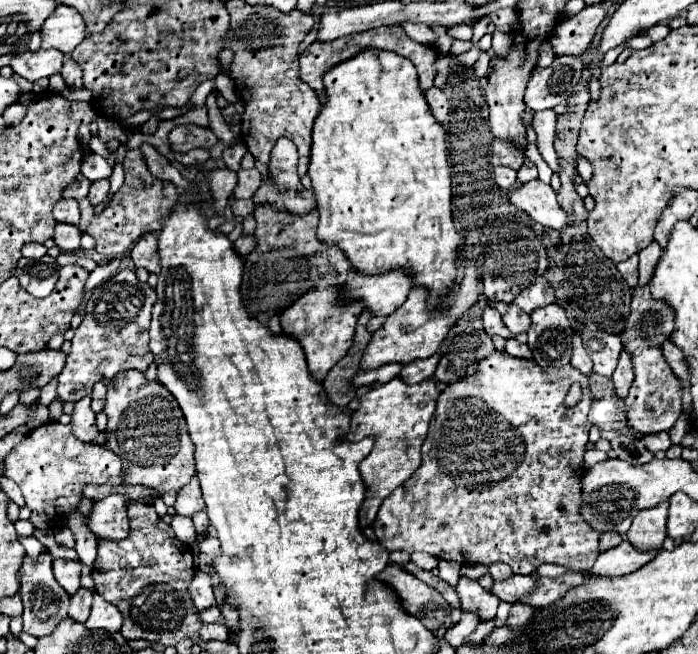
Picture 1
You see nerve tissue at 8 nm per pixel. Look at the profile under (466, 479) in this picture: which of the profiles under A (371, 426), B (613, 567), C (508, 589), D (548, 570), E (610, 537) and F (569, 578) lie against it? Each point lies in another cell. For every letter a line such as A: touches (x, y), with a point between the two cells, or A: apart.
A: touches (420, 458)
B: touches (594, 562)
C: touches (525, 574)
D: touches (553, 564)
E: touches (598, 542)
F: touches (576, 570)

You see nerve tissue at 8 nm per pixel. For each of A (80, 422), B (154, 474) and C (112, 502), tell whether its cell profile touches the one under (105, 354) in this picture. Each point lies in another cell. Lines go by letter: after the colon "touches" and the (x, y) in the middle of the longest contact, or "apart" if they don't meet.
A: touches (81, 397)
B: touches (125, 370)
C: apart

